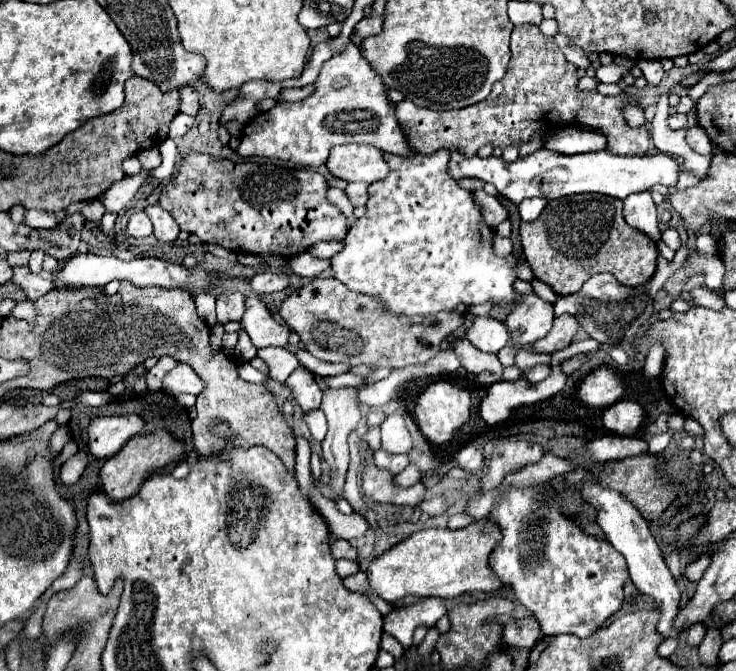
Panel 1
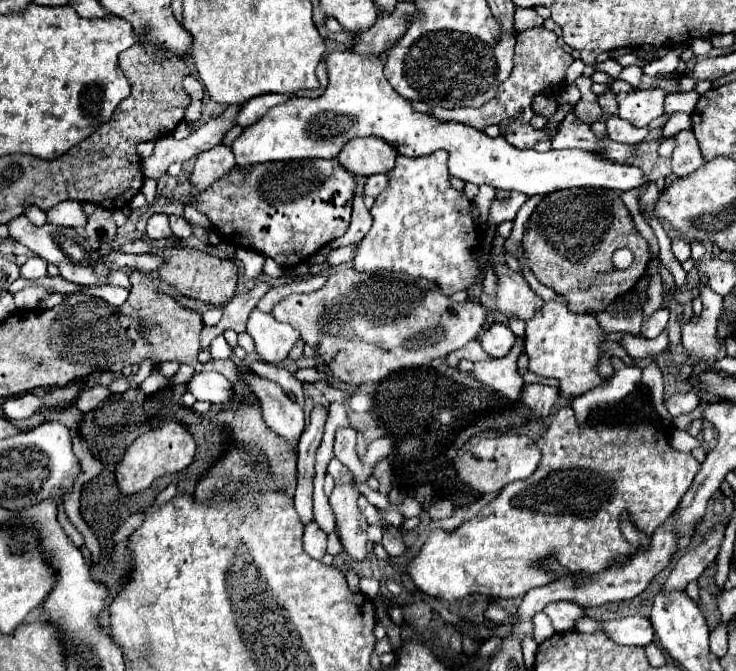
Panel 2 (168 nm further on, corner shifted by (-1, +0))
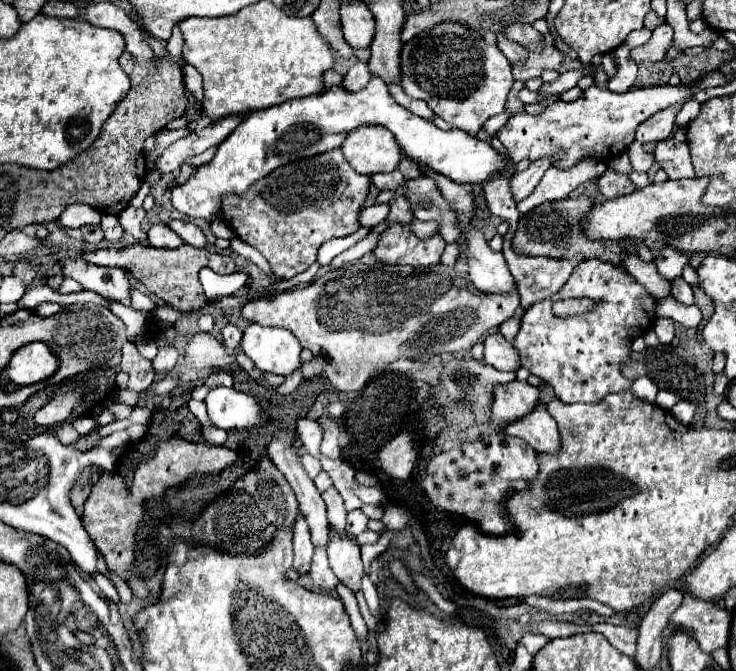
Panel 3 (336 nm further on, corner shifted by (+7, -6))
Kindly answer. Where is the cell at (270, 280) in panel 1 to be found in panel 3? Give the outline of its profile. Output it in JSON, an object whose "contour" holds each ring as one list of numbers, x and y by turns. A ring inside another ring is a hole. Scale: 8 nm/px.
{"contour":[[226,326,222,330,222,336,224,336,224,346,230,350,236,350,242,340,242,330,238,326]]}

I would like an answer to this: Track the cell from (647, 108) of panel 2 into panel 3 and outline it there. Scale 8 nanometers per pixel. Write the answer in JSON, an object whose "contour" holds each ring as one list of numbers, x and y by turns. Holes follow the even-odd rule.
{"contour":[[698,82,680,84,680,86,652,86,628,90,624,94,616,94,608,88,598,88,592,84,582,92,582,96,574,102,550,102,542,114,534,116,526,110,514,114,506,126,496,132,496,138,504,144,510,158,518,164,520,160,540,160,548,158,554,168,572,168,584,158,616,158,626,152,634,142,634,130,640,122,650,118,652,114,682,102,690,90,694,90]]}

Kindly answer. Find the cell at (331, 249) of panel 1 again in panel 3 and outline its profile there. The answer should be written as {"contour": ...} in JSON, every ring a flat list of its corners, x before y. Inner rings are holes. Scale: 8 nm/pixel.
{"contour":[[374,204,370,208,364,208,360,212,360,224,362,226,378,226,380,222,384,222,388,218,388,204]]}

